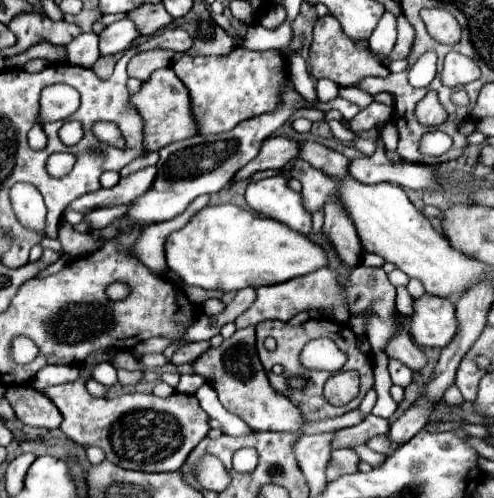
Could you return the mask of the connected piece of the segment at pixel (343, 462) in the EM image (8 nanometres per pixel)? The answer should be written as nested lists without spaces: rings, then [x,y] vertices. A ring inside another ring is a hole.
[[[332,450],[328,468],[326,468],[326,478],[336,480],[342,474],[352,474],[358,470],[358,456],[354,450]]]

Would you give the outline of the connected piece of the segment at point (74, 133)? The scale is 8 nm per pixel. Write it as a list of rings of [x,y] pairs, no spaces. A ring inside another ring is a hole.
[[[75,120],[65,122],[59,130],[59,138],[66,146],[77,144],[82,137],[82,125]]]

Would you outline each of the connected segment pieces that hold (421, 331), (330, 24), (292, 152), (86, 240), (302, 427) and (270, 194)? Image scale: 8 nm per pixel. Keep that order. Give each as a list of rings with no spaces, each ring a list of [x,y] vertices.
[[[424,294],[412,304],[414,314],[410,316],[410,334],[418,346],[444,348],[456,334],[454,302],[448,298]]]
[[[332,14],[318,18],[314,24],[314,40],[310,46],[310,72],[316,80],[328,78],[328,80],[336,82],[338,86],[354,86],[366,76],[382,76],[384,78],[390,74],[390,70],[368,52],[366,40],[356,42],[356,40],[348,38],[344,34],[340,22]]]
[[[284,136],[268,138],[268,140],[264,140],[258,156],[254,160],[250,160],[244,168],[240,168],[240,172],[236,172],[234,182],[248,180],[258,170],[268,170],[268,168],[280,170],[288,162],[292,162],[296,158],[296,154],[298,154],[298,146],[294,140],[284,138]]]
[[[68,222],[60,224],[60,236],[58,240],[62,242],[62,254],[78,258],[88,252],[94,252],[102,245],[102,239],[96,238],[94,234],[80,234],[76,232]]]
[[[252,326],[236,330],[234,336],[224,340],[218,348],[206,350],[198,358],[198,362],[194,362],[194,370],[200,376],[204,376],[206,382],[218,392],[218,398],[228,412],[240,416],[252,430],[258,432],[296,432],[296,434],[312,434],[312,432],[328,432],[328,430],[334,432],[340,428],[360,424],[364,420],[358,408],[336,418],[324,418],[316,422],[306,420],[300,408],[296,408],[286,396],[280,396],[270,388],[266,372],[256,354],[256,336]]]
[[[284,176],[264,178],[246,188],[248,206],[264,218],[278,220],[300,234],[310,234],[312,218],[302,206],[300,194],[292,192]]]

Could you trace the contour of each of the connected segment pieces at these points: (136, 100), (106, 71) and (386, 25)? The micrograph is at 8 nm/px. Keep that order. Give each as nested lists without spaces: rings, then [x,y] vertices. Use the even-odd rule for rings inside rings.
[[[172,68],[156,70],[136,94],[130,94],[130,106],[136,108],[136,112],[144,120],[144,144],[148,152],[160,150],[168,146],[170,142],[186,140],[198,134],[196,122],[194,122],[196,118],[192,116],[192,104],[190,104],[188,90],[184,88],[182,80],[172,72]]]
[[[116,54],[116,56],[100,56],[98,60],[96,60],[96,64],[92,66],[92,70],[100,76],[100,78],[108,78],[110,74],[112,74],[112,70],[114,70],[114,64],[118,62],[118,58],[120,58],[120,54]]]
[[[386,12],[370,36],[370,48],[378,56],[390,56],[396,42],[396,16]]]

